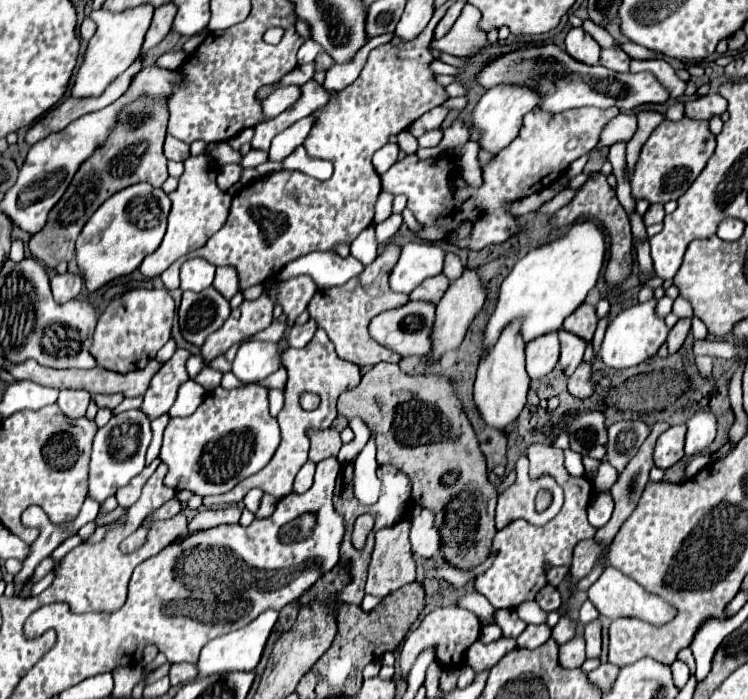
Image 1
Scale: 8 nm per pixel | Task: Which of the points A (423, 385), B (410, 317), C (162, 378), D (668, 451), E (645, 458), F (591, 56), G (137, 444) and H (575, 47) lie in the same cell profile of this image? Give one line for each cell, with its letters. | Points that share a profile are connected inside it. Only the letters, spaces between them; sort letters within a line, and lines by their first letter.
A
B
C
D
E
F H
G

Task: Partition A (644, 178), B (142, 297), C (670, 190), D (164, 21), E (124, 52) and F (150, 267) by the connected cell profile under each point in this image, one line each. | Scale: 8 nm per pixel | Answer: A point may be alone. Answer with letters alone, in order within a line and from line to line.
A C
B
D
E
F

